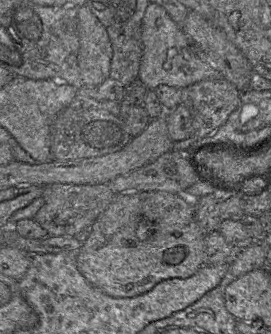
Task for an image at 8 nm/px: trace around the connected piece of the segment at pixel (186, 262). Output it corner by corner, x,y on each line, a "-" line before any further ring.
162,191
124,192
115,194
106,209
97,217
90,228
87,238
76,252
77,266
84,278
94,287
112,297
136,297
146,293
163,280
174,278
188,278
205,265
205,236
207,233
195,220
194,202
189,197

